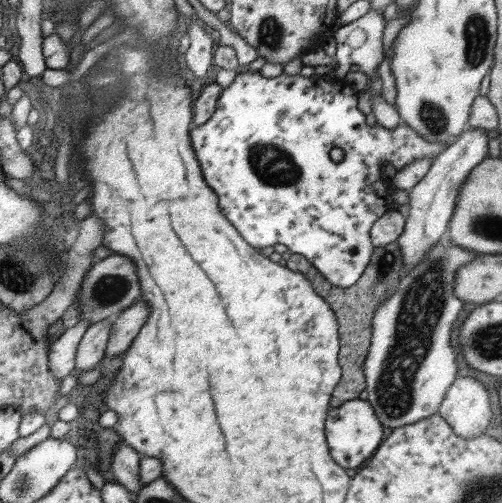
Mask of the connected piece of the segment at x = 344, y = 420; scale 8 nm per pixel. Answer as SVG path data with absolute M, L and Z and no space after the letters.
M355 398L331 409L325 419L325 437L331 459L345 470L350 471L371 457L383 439L383 427L367 400Z

